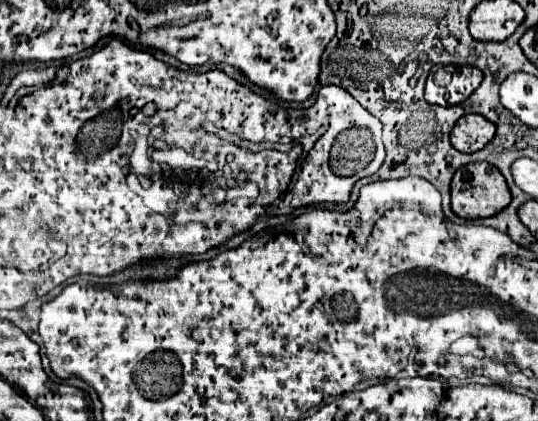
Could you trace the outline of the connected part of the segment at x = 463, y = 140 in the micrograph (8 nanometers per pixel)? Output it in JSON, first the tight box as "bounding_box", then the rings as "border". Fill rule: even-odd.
{"bounding_box":[450,113,496,153],"border":[[[470,113],[456,121],[450,133],[450,143],[454,149],[462,153],[474,153],[480,151],[494,135],[496,135],[494,123],[490,123],[482,115]]]}

